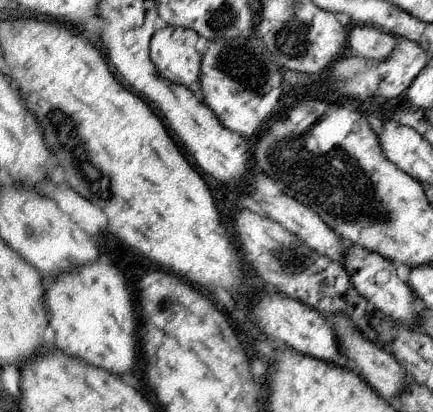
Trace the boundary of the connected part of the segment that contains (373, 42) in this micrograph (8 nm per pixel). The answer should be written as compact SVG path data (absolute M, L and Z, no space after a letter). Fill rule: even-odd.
M356 25L356 29L348 31L347 45L353 49L353 53L384 61L398 47L399 38L395 35L381 31L379 28L368 25Z

